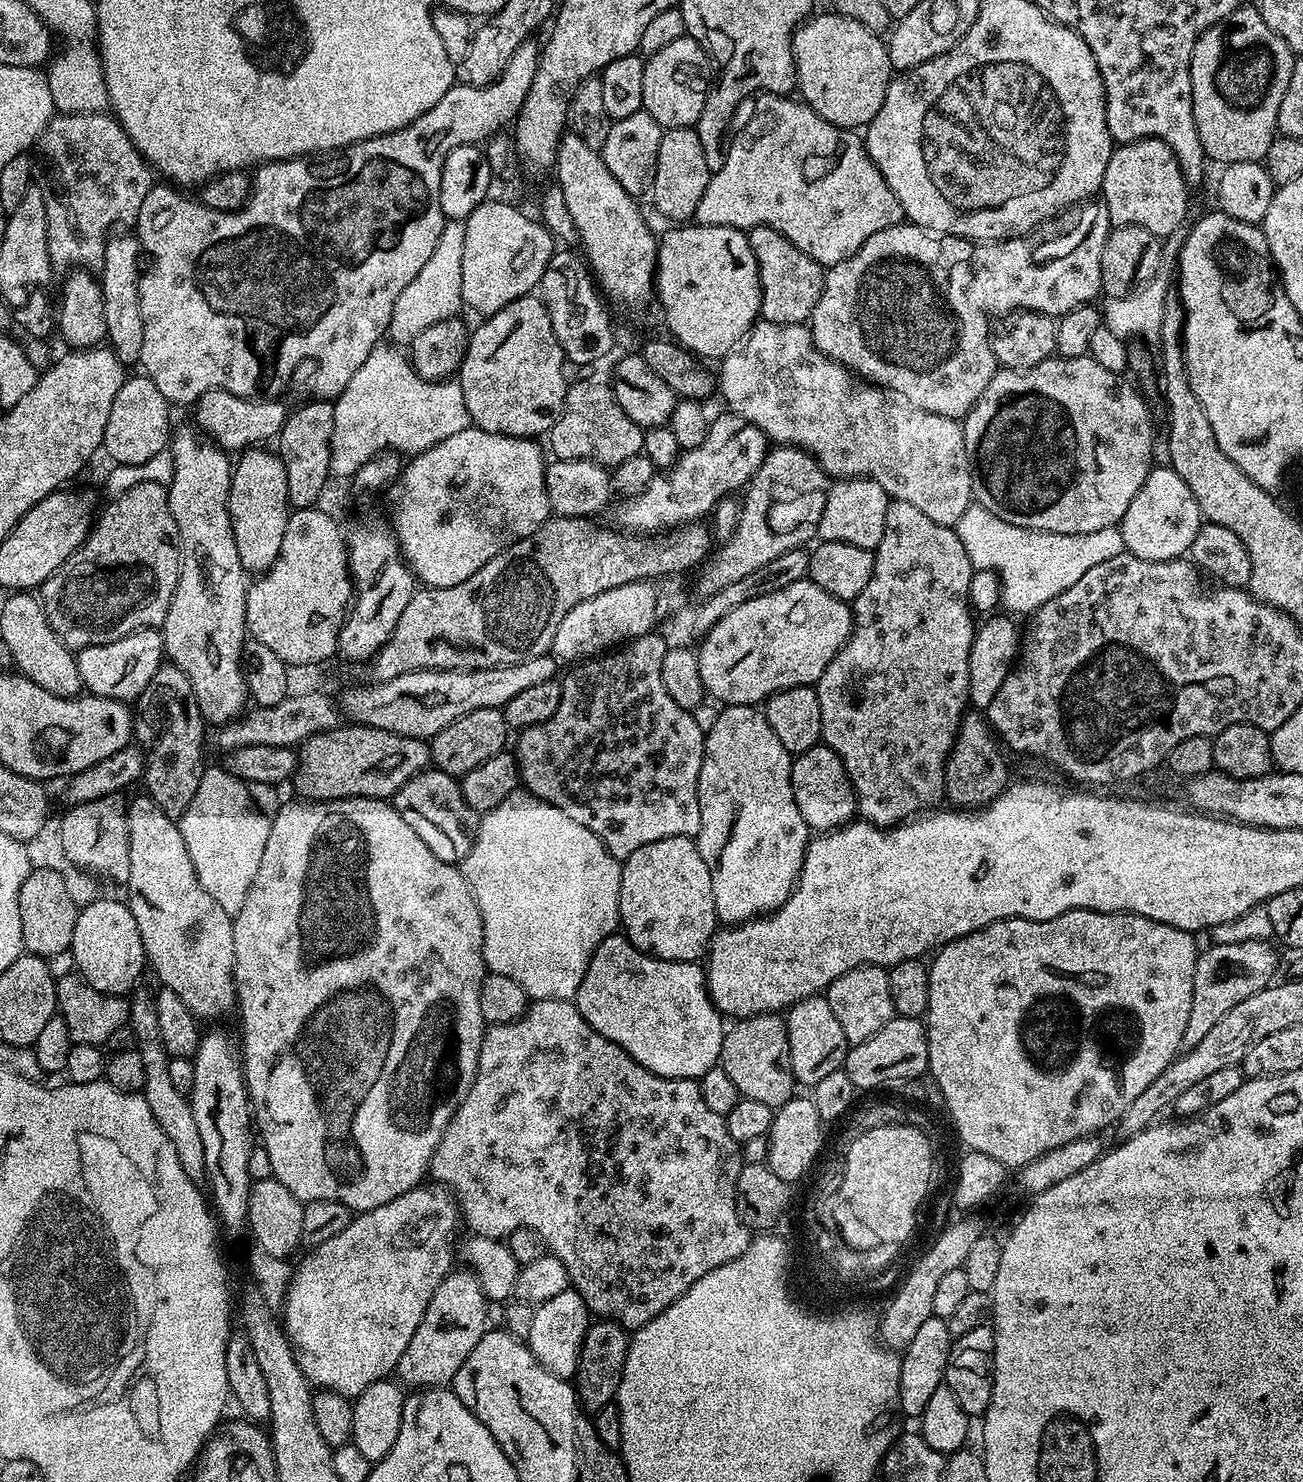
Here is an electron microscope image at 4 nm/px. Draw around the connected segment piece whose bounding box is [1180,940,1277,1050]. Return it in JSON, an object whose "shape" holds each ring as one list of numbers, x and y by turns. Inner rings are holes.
{"shape":[[1266,940,1254,942,1238,942,1237,944,1213,944,1210,950,1199,953,1194,966,1194,994,1190,1002,1190,1022,1186,1026,1186,1034,1182,1034,1181,1049,1196,1048,1206,1033,1234,1010,1238,1002,1250,998,1250,994,1258,994,1262,989,1269,987,1277,979,1276,976,1276,952,1273,945]]}

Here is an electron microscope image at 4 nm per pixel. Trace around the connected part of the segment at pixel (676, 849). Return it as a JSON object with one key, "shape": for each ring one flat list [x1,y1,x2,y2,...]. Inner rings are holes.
{"shape":[[693,837,658,838,658,842,650,842,650,846,641,846,622,861,619,927,635,948,648,956,653,956,655,960,696,962,707,953,712,938,718,931,718,921,710,869,706,862,702,862,702,854]]}

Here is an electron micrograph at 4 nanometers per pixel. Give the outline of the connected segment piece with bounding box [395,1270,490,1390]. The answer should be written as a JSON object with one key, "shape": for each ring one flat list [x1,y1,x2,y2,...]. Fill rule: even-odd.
{"shape":[[463,1271,449,1272,438,1290,434,1290,426,1306,426,1314,422,1314,422,1322,418,1322,414,1338,410,1338,410,1346,406,1346,402,1358,398,1358,395,1375,401,1385,413,1384,411,1387,416,1390,451,1385,458,1370,462,1370,462,1362,470,1358,470,1350,478,1346,489,1327,490,1301,484,1295,478,1276,471,1271]]}

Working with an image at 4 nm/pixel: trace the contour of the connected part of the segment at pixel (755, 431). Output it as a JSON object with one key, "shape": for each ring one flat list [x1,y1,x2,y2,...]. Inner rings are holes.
{"shape":[[727,410,721,412,721,416,713,415,711,417,706,430,706,438,702,438,702,442,697,448,683,449,677,455,671,468,663,474,653,476,652,481,638,495,631,497,625,503,628,505,620,512,621,525,619,524,619,527,621,529,632,534,664,534,660,532,666,531,667,528,679,530,685,524,698,522,707,517,716,507,717,502,731,497,736,494,736,491,739,493,748,481,754,478,754,474,758,474,758,470,764,465,764,459,770,451,768,435,758,426,754,426,754,422,746,422,746,418,742,418,738,414]]}

